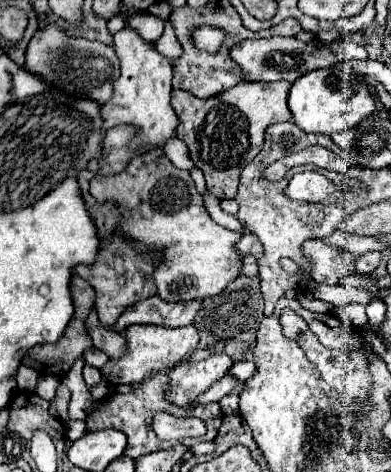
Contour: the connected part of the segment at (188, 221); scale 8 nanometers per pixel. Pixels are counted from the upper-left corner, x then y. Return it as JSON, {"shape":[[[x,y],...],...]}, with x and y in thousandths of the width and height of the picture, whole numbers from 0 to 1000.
{"shape":[[[419,322],[343,331],[302,373],[235,377],[230,411],[251,428],[292,428],[312,445],[312,466],[297,475],[312,500],[332,500],[409,534],[389,597],[414,636],[522,636],[563,623],[583,597],[614,585],[614,538],[598,525],[614,496],[537,462],[486,369],[455,360]]]}

